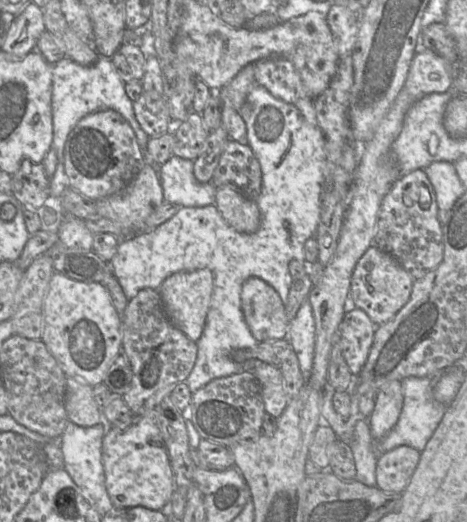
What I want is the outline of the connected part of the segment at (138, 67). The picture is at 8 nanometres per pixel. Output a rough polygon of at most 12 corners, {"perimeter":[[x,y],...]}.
{"perimeter":[[124,42],[111,62],[124,83],[142,81],[147,48]]}

